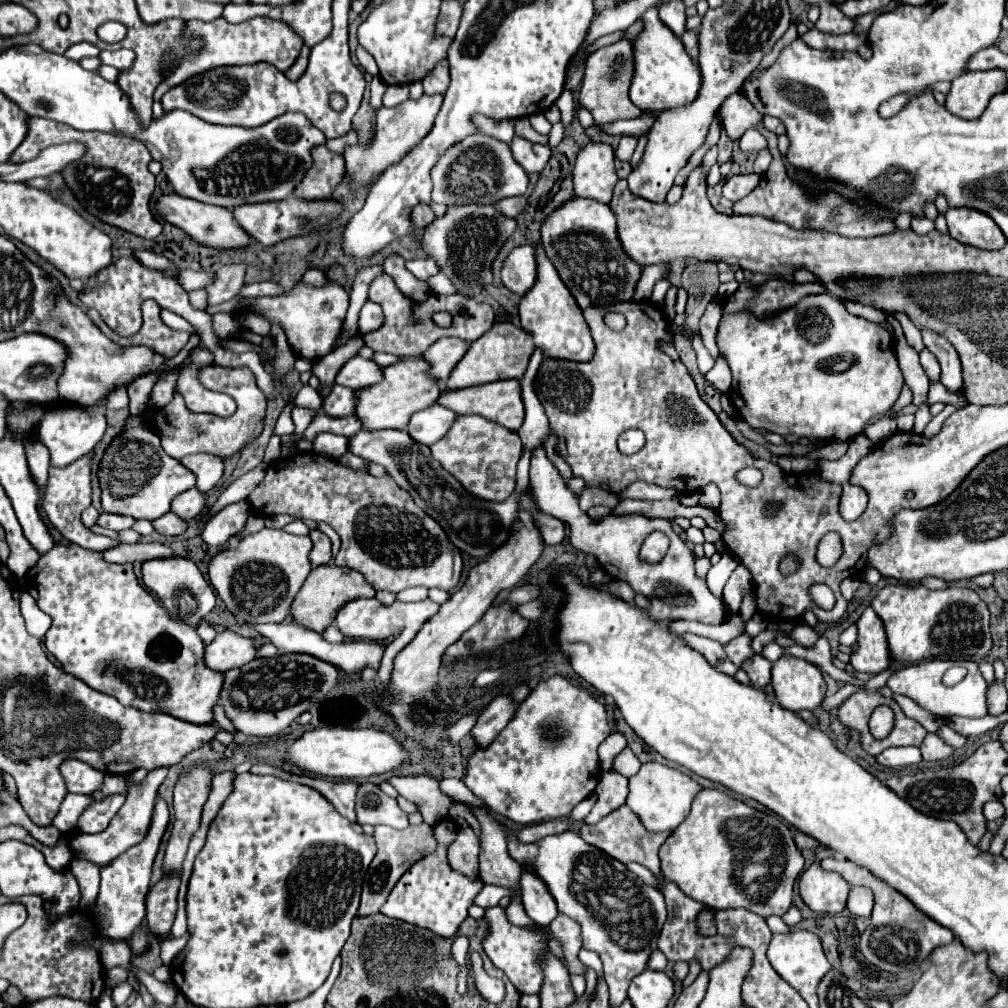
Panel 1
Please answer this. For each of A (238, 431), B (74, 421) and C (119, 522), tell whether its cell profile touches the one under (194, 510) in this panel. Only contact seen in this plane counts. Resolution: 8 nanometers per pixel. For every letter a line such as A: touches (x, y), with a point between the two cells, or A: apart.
A: apart
B: apart
C: apart

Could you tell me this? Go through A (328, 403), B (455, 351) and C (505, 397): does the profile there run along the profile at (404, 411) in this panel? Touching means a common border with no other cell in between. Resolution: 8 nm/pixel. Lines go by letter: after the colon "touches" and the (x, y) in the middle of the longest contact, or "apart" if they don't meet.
A: touches (355, 401)
B: touches (428, 375)
C: touches (438, 395)

